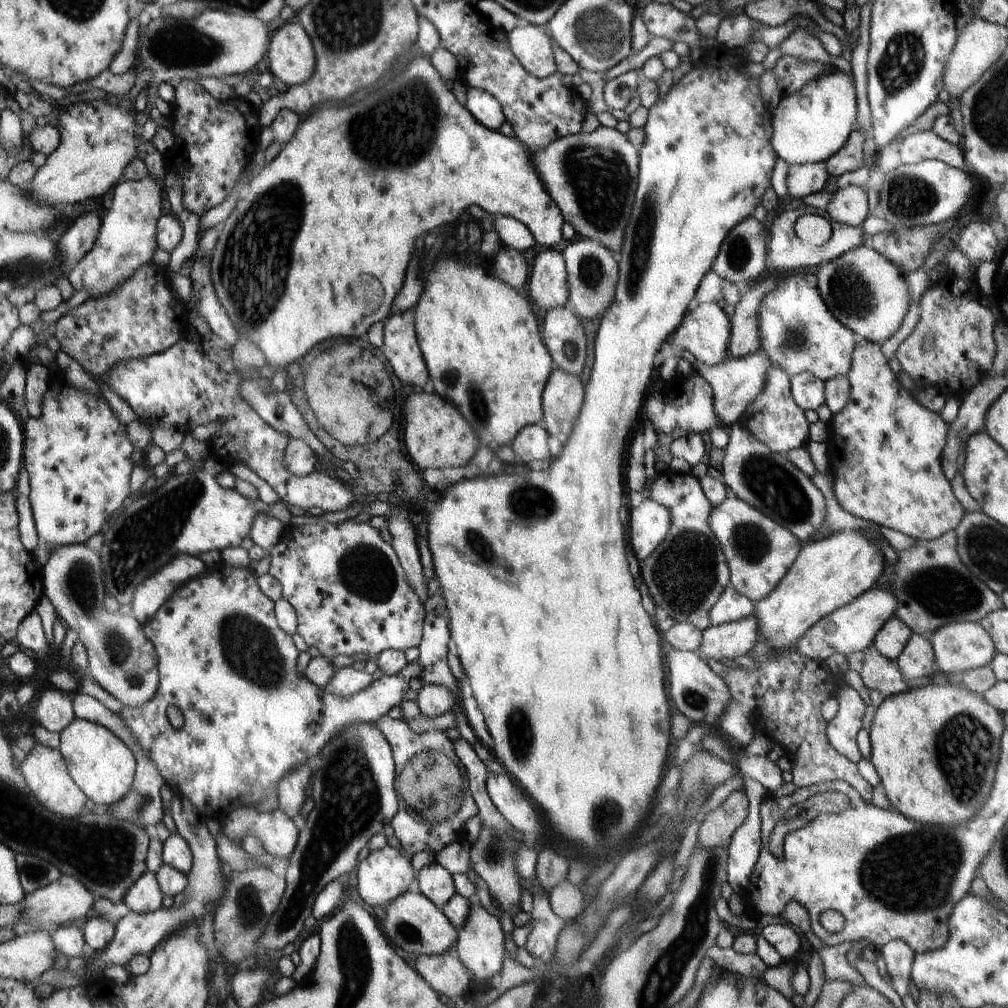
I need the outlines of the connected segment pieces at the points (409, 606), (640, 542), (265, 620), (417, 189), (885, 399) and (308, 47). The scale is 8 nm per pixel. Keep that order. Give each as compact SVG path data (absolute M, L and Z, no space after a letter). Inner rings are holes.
M319 516L317 522L305 525L287 525L284 528L282 538L275 544L269 551L268 555L270 560L268 561L268 568L265 569L270 576L274 576L276 580L281 584L281 591L283 598L286 599L297 614L297 633L304 639L304 642L308 646L314 646L326 657L328 660L338 656L338 654L344 654L346 656L353 656L362 652L362 656L365 656L363 661L376 660L381 652L385 650L397 650L404 652L410 650L410 648L416 648L423 637L423 620L428 614L424 610L424 605L419 601L419 598L411 591L407 585L405 574L400 564L398 555L392 545L382 539L380 531L372 526L370 522L355 522L352 519L348 519L344 522L337 524L329 522L323 516Z
M644 499L629 512L630 548L640 562L652 555L666 538L671 523L670 515L666 507L652 499Z
M218 562L211 567L206 568L188 582L177 586L173 593L168 597L166 602L153 614L152 618L142 625L145 638L152 643L156 652L156 668L159 673L159 687L154 698L149 703L141 707L126 707L118 716L124 721L127 729L136 738L139 747L147 752L147 755L156 763L158 770L161 772L163 779L172 792L180 795L182 798L188 799L199 816L208 816L209 819L216 819L219 825L225 826L226 819L234 806L233 801L242 802L244 806L254 806L262 800L264 795L270 788L277 787L277 782L291 768L300 763L308 763L307 760L317 755L324 745L334 736L337 735L341 728L349 727L350 724L359 723L375 723L384 717L387 712L401 704L409 687L407 678L400 675L386 676L384 675L378 680L372 681L365 689L357 692L351 697L339 697L322 687L312 684L305 676L298 676L297 658L299 650L294 646L294 641L289 634L286 634L277 623L275 617L275 602L270 600L265 594L262 594L257 583L258 571L253 567L236 568L226 566L224 562ZM168 706L176 706L184 716L184 724L181 728L174 728L168 717L166 710Z
M415 56L404 70L388 78L386 85L380 82L380 86L372 94L364 96L362 102L350 104L346 108L332 108L329 104L310 112L298 125L297 131L294 132L294 140L289 140L283 145L274 159L267 162L249 182L247 193L235 204L233 211L223 222L223 229L218 234L217 243L209 260L209 273L213 287L219 302L240 332L240 339L254 342L274 370L302 359L310 348L328 338L334 338L334 336L342 336L345 340L364 338L374 323L382 324L391 313L392 302L402 288L406 270L412 258L414 240L418 236L423 238L426 234L434 232L434 228L440 228L456 220L471 204L480 206L482 210L494 214L495 217L506 215L515 218L526 225L538 244L548 249L554 245L559 246L563 242L562 224L565 220L529 161L532 151L527 151L518 138L508 138L501 132L490 130L480 124L466 107L458 103L443 80L428 56ZM424 124L428 132L434 130L432 136L424 136Z
M866 339L857 340L853 355L851 356L850 370L845 376L851 386L850 398L846 406L840 412L833 414L827 423L828 438L826 445L828 448L829 466L834 474L834 494L840 506L846 510L846 512L850 512L850 514L854 516L860 516L860 518L864 518L864 520L870 520L870 522L875 522L876 524L887 526L888 528L894 528L894 530L898 530L898 532L902 532L902 534L908 534L908 536L911 536L916 541L929 541L942 536L945 532L954 531L958 524L960 524L963 514L965 513L965 509L954 496L950 481L945 477L941 467L941 454L945 449L947 437L949 436L949 424L939 414L924 408L924 406L914 400L912 396L908 395L906 389L898 383L896 373L892 372L888 362L889 360L882 352L880 344Z
M300 23L288 24L274 30L269 40L268 70L278 80L282 80L288 87L305 83L313 75L315 69L315 52L310 37Z

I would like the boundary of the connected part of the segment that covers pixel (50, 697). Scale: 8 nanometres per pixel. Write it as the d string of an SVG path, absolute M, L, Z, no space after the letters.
M47 690L38 699L34 709L35 723L50 732L62 732L77 716L74 714L73 700L61 690Z

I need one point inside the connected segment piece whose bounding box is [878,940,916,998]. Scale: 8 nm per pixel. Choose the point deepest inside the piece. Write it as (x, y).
(898, 956)

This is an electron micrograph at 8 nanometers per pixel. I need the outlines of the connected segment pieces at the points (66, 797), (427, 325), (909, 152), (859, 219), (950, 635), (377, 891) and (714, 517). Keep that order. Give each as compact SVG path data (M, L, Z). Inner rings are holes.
M38 742L28 754L23 756L19 769L38 802L54 814L64 816L64 818L76 818L76 816L80 816L86 810L87 796L72 780L66 761L59 750L52 749Z
M442 256L438 258L438 263L434 264L436 265L434 269L437 270L430 272L426 269L421 270L427 274L425 278L421 279L425 284L424 292L422 292L418 304L412 308L415 316L417 341L429 372L429 378L434 382L435 393L438 396L442 396L444 400L452 402L456 406L456 410L466 418L466 422L477 434L481 446L486 445L491 450L494 450L494 447L511 446L516 435L522 428L528 425L538 425L540 420L544 418L541 396L546 381L552 372L552 357L548 354L546 346L544 346L542 337L540 336L540 330L538 330L536 316L532 312L532 304L526 294L519 294L511 286L493 277L483 264L474 268L474 266L466 266L462 259L460 262L450 259L448 256L446 259L442 259Z
M933 129L906 135L899 144L904 165L913 165L926 159L936 159L954 168L964 168L963 150L958 145L938 136Z
M850 185L831 194L826 212L837 222L849 227L860 227L868 214L866 188Z
M962 621L950 623L937 628L927 638L932 645L936 664L938 664L942 672L949 676L955 672L965 673L968 670L980 668L980 666L989 666L996 653L990 635L982 628L979 622Z
M386 845L380 850L370 851L368 857L362 862L358 862L357 865L357 892L359 892L362 902L368 903L370 906L382 905L385 908L388 901L409 890L416 875L410 856L404 852L404 849L397 849L390 845Z
M731 494L711 510L710 528L718 539L729 568L731 587L753 603L778 586L800 552L800 540L760 509Z

